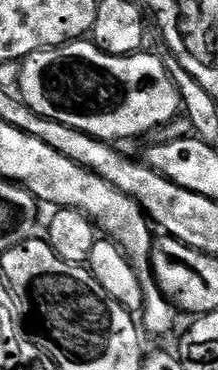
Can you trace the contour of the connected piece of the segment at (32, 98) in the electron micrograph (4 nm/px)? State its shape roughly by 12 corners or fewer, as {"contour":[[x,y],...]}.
{"contour":[[94,42],[21,62],[19,98],[96,139],[182,114],[159,54]]}

